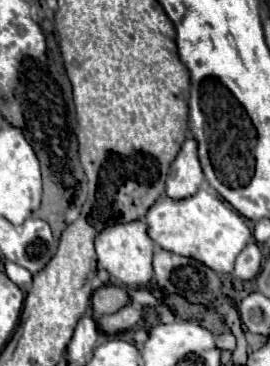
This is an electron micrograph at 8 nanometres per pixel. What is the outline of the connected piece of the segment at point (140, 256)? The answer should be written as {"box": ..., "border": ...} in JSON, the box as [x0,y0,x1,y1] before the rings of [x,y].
{"box":[95,220,155,289],"border":[[[141,220],[129,222],[129,224],[115,224],[111,228],[105,228],[95,240],[99,266],[109,272],[110,283],[113,285],[126,286],[130,289],[147,286],[149,280],[153,278],[153,266],[151,266],[153,244],[155,242],[147,234],[147,224]]]}

